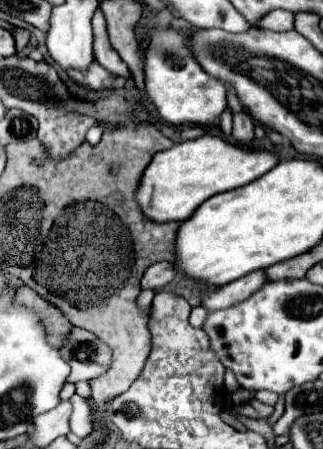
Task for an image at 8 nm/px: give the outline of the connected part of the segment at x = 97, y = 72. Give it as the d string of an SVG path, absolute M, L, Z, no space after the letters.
M97 61L91 63L91 67L87 71L69 71L71 75L77 75L77 85L85 87L85 89L111 89L111 87L123 87L125 79L111 75L109 71L105 71Z

